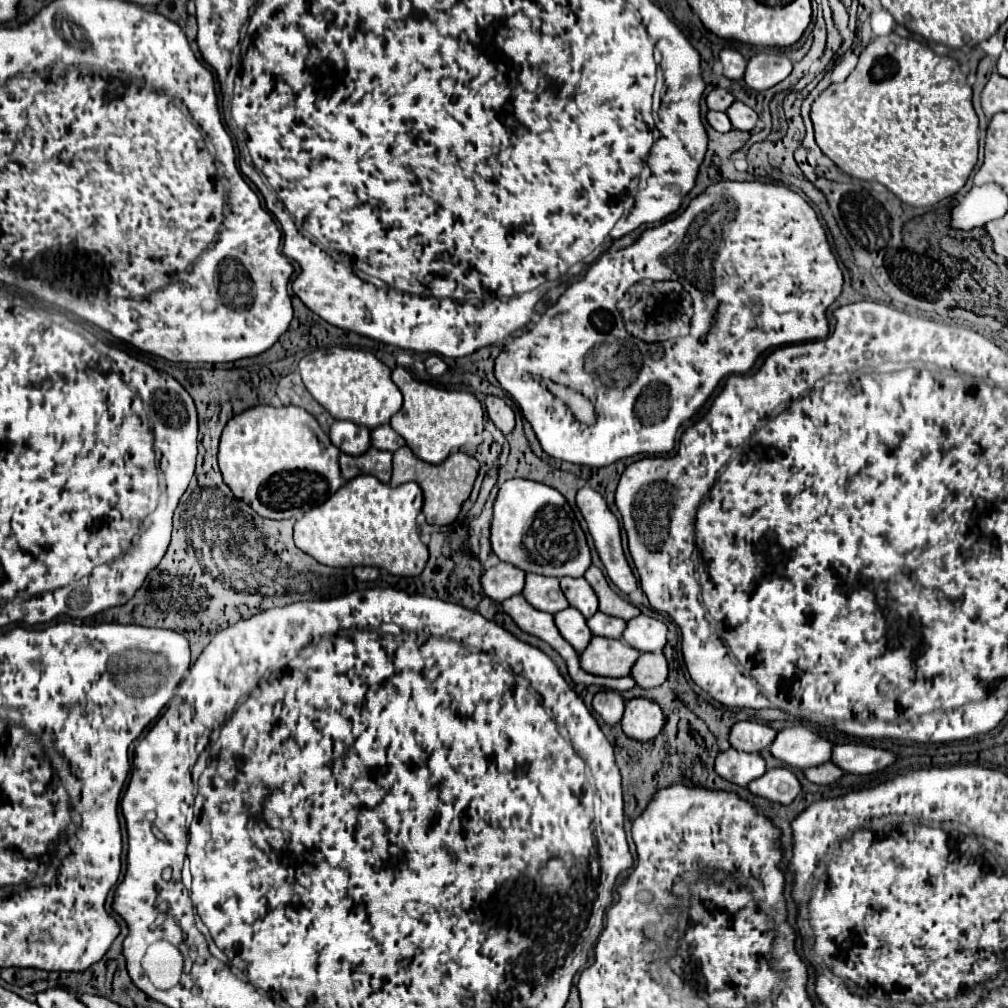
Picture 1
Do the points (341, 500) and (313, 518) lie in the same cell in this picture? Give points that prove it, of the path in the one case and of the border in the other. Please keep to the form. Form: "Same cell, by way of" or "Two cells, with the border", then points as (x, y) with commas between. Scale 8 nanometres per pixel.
Same cell, by way of (339, 513)

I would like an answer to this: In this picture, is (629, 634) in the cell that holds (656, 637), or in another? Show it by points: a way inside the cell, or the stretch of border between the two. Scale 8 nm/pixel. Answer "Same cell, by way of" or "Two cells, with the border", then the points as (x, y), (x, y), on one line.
Same cell, by way of (643, 640)

